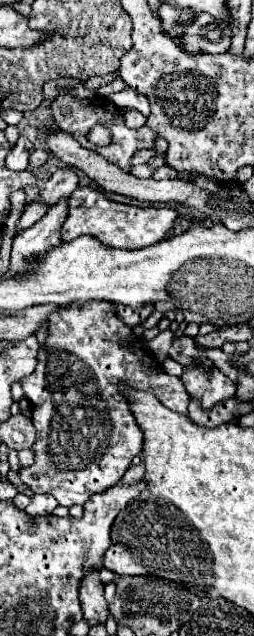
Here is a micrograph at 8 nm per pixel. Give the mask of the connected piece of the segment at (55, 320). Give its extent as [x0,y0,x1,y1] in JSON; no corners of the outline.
[19,301,189,507]

